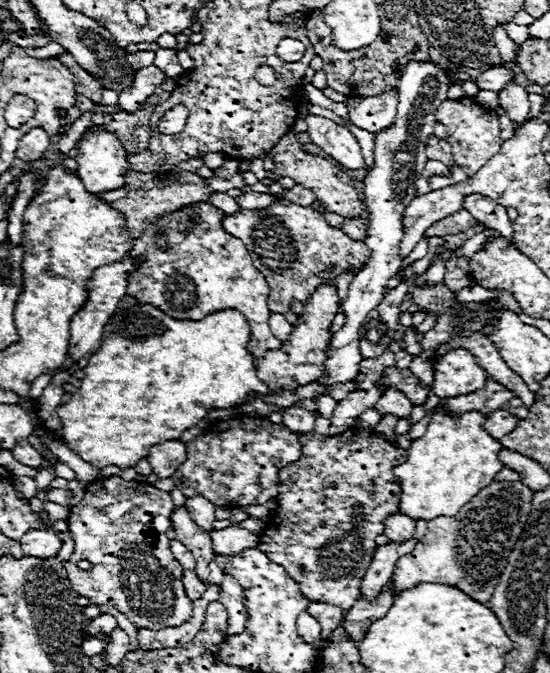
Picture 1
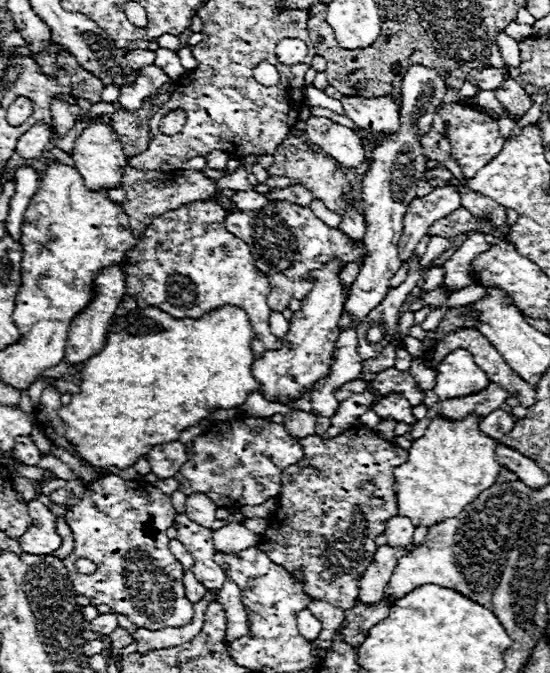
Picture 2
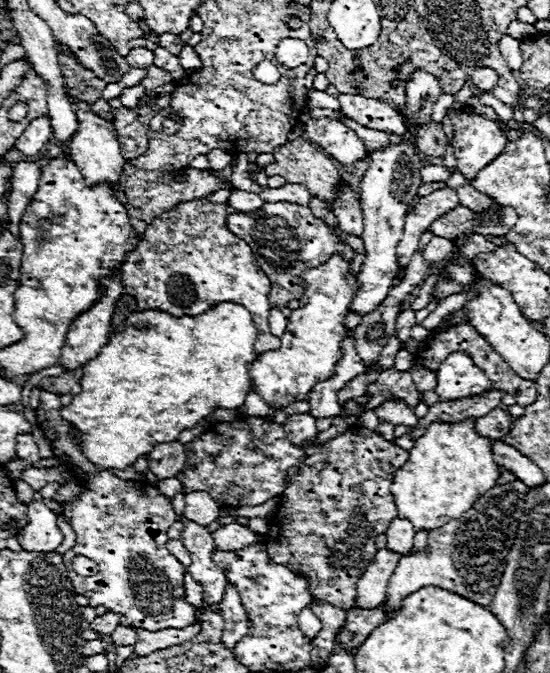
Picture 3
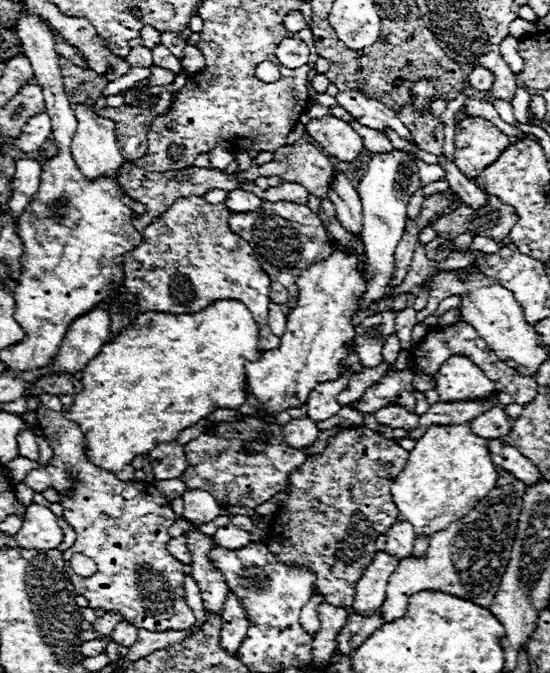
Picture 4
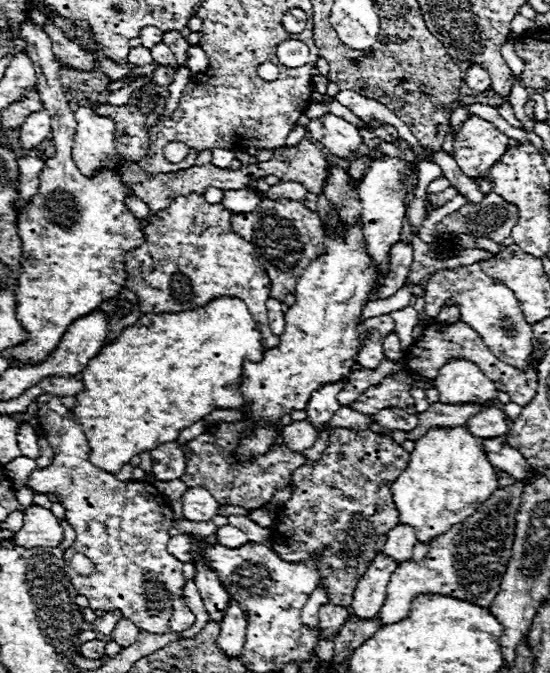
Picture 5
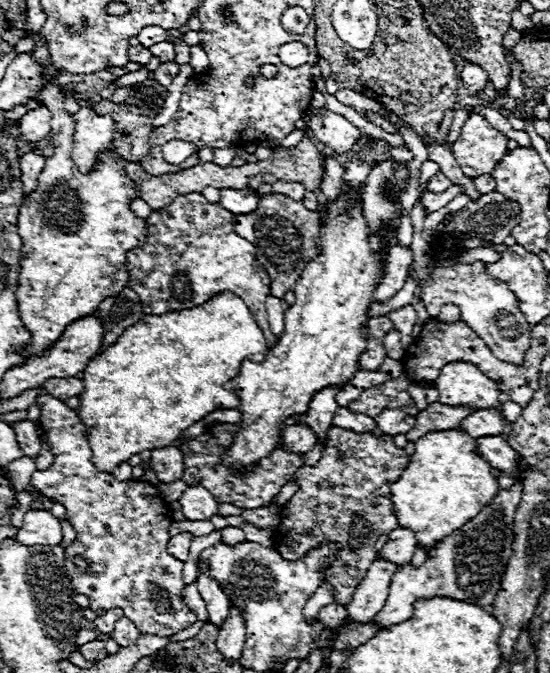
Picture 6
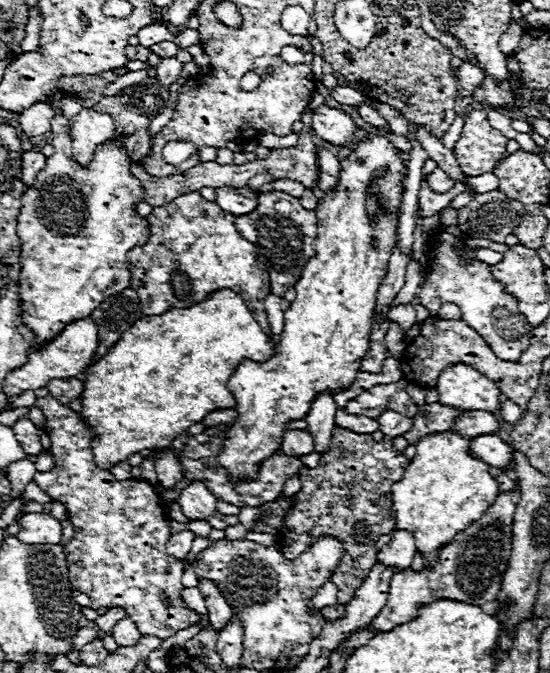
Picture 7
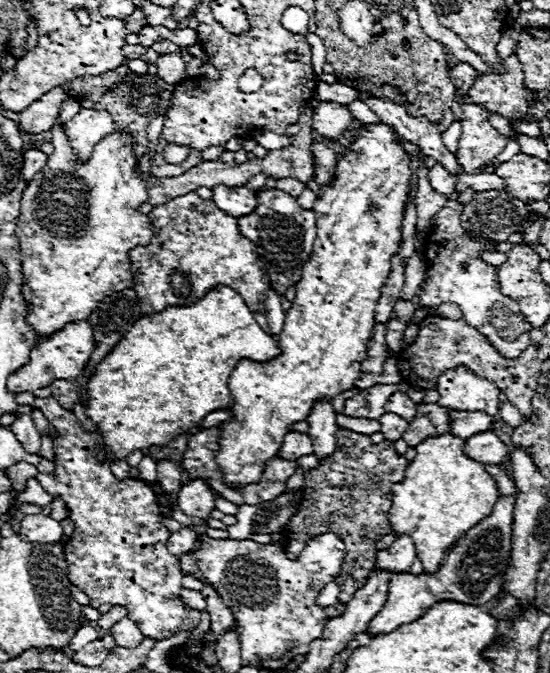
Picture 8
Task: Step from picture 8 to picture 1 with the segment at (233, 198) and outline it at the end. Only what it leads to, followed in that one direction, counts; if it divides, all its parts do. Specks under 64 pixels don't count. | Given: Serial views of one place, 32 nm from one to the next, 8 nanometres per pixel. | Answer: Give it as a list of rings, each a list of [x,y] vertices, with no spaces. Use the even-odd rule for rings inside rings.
[[[246,192],[238,196],[236,200],[240,208],[244,210],[260,210],[260,208],[268,208],[268,204],[274,204],[278,198],[272,194],[264,194],[264,192]]]

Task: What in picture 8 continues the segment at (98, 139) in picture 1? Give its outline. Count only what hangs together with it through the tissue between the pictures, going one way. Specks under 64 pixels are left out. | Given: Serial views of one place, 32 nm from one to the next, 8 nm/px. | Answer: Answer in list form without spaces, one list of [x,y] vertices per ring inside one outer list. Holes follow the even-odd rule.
[[[82,108],[74,118],[66,122],[70,146],[80,162],[86,162],[92,156],[92,148],[114,130],[116,128],[112,116],[104,110],[94,108]]]

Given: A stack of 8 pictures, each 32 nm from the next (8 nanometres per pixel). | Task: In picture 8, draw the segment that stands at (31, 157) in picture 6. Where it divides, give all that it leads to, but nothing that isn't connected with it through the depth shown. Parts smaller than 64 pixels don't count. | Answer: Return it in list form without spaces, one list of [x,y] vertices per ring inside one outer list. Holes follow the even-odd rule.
[[[26,150],[24,152],[24,166],[22,166],[22,176],[26,182],[34,178],[34,174],[46,164],[46,154],[40,150]]]

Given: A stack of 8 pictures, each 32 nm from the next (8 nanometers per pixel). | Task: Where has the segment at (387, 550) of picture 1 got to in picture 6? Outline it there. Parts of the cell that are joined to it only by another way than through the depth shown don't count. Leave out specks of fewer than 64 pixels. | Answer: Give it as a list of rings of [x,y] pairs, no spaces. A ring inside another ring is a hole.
[[[376,558],[372,568],[368,568],[368,576],[360,580],[360,588],[354,592],[352,604],[346,606],[348,620],[346,622],[370,622],[384,606],[388,598],[388,584],[392,574],[396,572],[396,564],[388,564],[388,560]]]

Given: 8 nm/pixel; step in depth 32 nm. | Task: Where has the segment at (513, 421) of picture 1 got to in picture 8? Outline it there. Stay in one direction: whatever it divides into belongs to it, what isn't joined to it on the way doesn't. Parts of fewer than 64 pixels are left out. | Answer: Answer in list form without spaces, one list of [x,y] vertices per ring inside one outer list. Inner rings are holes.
[[[452,412],[452,434],[460,438],[474,436],[476,432],[492,432],[496,426],[494,418],[484,412]]]

